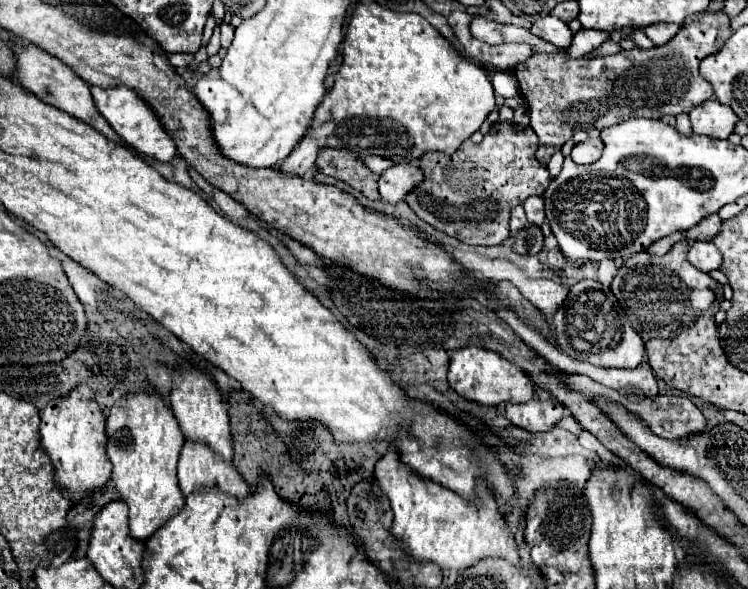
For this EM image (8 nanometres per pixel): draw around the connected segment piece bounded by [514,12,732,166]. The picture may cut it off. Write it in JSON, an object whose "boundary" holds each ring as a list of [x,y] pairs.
{"boundary":[[[704,12],[688,18],[676,38],[652,50],[632,48],[632,50],[622,50],[614,56],[594,56],[594,58],[586,58],[586,56],[570,58],[570,54],[562,48],[550,54],[550,58],[546,54],[536,52],[536,56],[532,56],[526,64],[520,64],[514,70],[514,76],[518,78],[520,92],[530,108],[530,126],[540,138],[540,146],[536,150],[538,162],[546,166],[550,156],[556,150],[560,150],[560,146],[568,142],[576,130],[590,130],[590,128],[604,130],[628,118],[662,118],[666,114],[676,116],[682,112],[690,112],[694,106],[710,100],[714,94],[712,84],[708,84],[708,80],[700,76],[698,64],[708,54],[718,52],[730,38],[730,34],[732,28],[728,16],[724,16],[722,12]]]}

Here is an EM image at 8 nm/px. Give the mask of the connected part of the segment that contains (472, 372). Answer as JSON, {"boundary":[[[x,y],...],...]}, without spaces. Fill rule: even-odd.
{"boundary":[[[464,346],[454,350],[448,364],[448,384],[466,400],[474,400],[486,406],[498,406],[502,402],[520,404],[520,402],[528,402],[534,394],[532,382],[526,376],[526,372],[516,368],[516,364],[504,360],[500,354],[474,346]]]}

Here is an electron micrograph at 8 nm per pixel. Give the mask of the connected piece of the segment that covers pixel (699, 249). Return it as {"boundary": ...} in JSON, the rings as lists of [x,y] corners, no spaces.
{"boundary":[[[688,240],[688,262],[702,272],[710,272],[720,266],[722,256],[712,242],[706,240]]]}

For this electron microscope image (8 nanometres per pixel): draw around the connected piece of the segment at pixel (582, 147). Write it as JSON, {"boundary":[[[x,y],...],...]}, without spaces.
{"boundary":[[[590,136],[586,142],[576,144],[576,146],[572,148],[572,154],[570,154],[570,156],[572,156],[572,160],[578,162],[578,164],[592,164],[592,162],[596,162],[596,160],[600,158],[602,148],[604,148],[602,140],[600,140],[598,136]]]}

